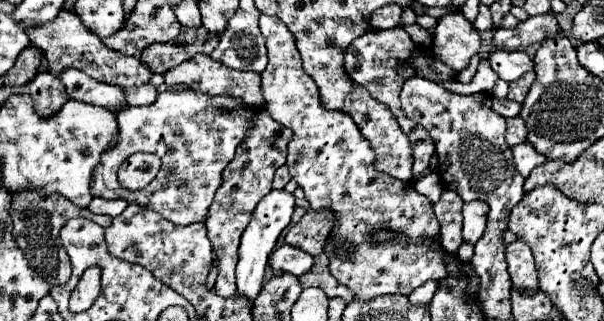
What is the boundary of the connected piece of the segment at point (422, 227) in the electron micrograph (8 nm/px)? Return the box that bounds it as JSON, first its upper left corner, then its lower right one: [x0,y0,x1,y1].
[259,16,447,302]

